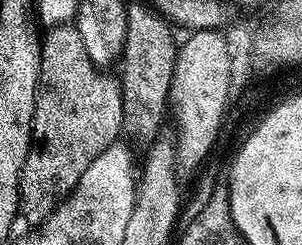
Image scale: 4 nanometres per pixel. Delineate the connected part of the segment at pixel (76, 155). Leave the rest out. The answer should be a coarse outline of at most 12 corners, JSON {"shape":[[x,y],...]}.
{"shape":[[43,32],[19,214],[39,225],[121,138],[121,80]]}

